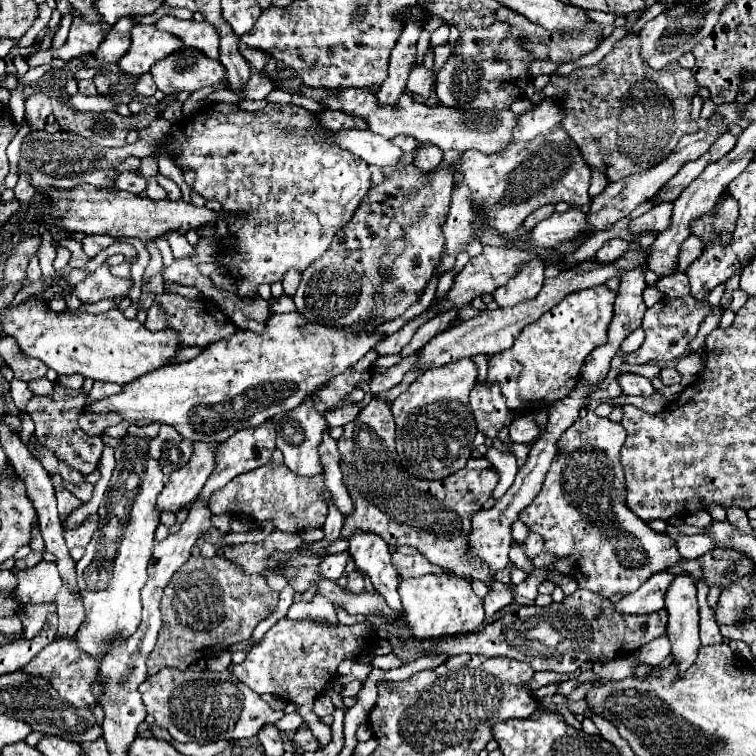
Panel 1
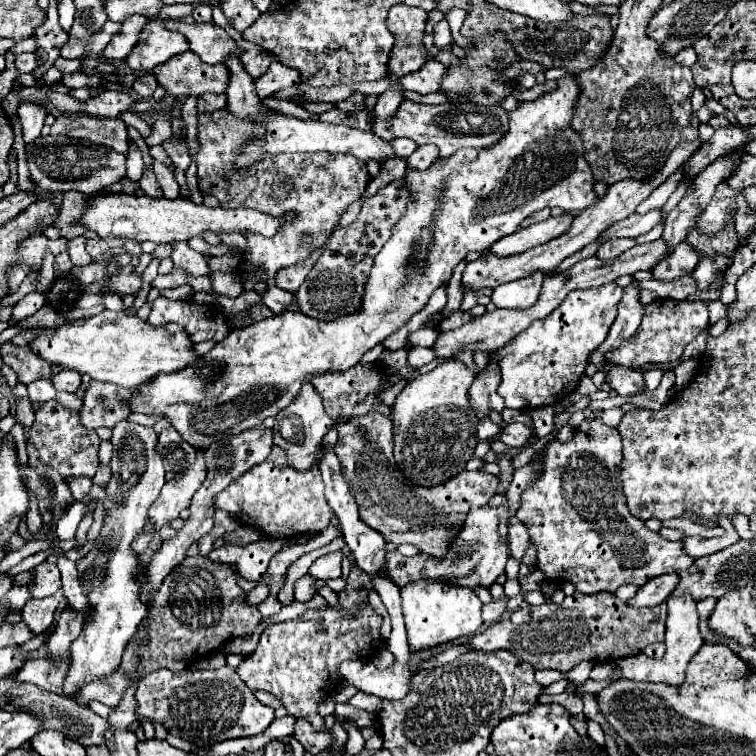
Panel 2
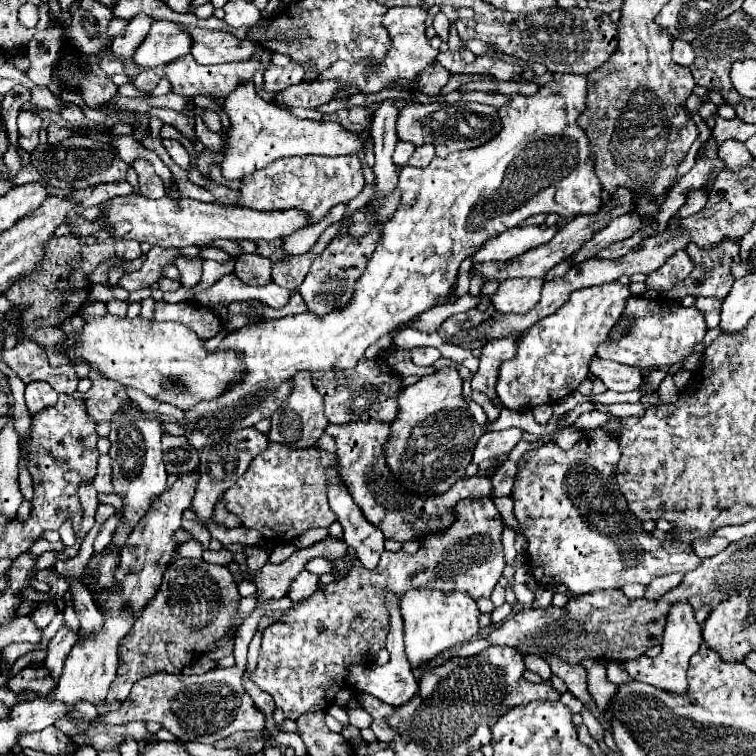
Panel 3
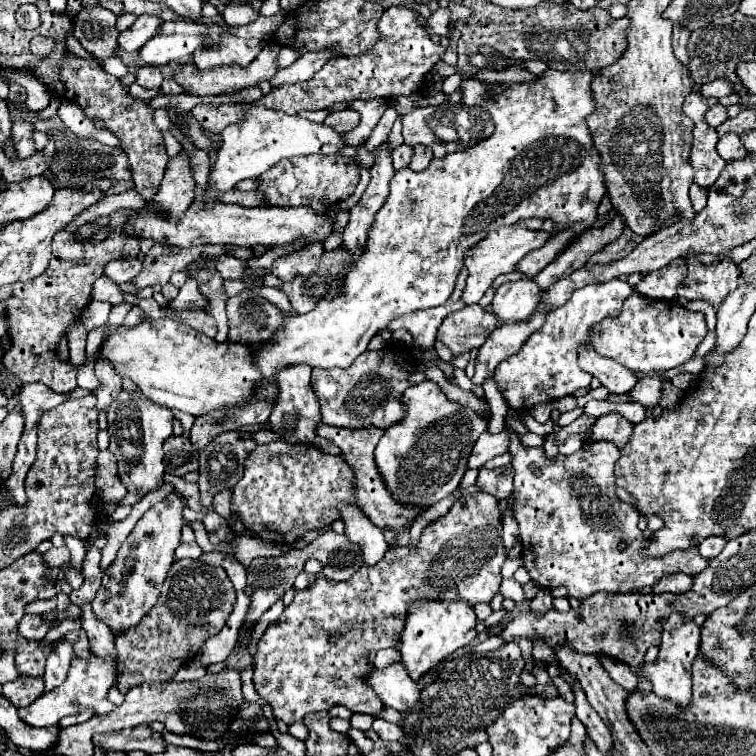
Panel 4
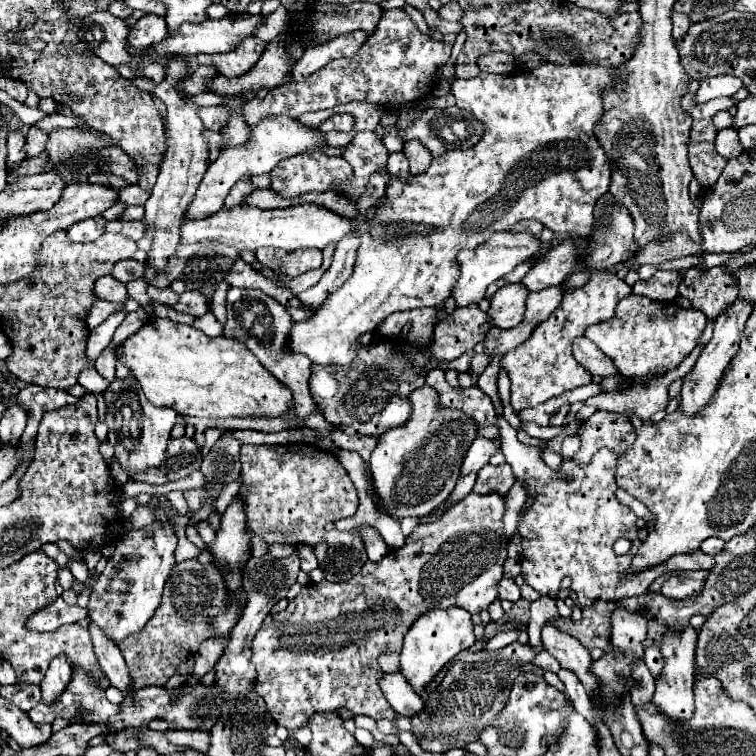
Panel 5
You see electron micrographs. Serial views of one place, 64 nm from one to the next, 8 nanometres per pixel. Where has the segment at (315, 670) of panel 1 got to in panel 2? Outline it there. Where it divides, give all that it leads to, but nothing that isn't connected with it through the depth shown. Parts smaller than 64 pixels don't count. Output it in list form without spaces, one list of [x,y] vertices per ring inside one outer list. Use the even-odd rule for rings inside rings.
[[[352,566],[346,586],[338,592],[340,608],[326,606],[322,610],[306,610],[304,616],[288,622],[268,626],[260,642],[240,666],[238,674],[250,690],[266,690],[274,694],[282,706],[288,710],[288,716],[308,718],[314,727],[325,727],[324,719],[318,714],[318,704],[338,688],[338,668],[344,660],[364,660],[366,644],[368,652],[378,652],[382,644],[380,624],[382,616],[368,604],[368,594],[374,590],[372,574],[366,574],[358,566]],[[364,604],[364,608],[360,608]],[[342,610],[350,612],[344,616]]]

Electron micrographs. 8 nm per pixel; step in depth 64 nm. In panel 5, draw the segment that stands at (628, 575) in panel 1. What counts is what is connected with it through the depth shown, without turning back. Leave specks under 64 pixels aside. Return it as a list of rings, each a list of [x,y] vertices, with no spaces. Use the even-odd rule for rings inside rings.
[[[434,368],[426,374],[426,386],[438,392],[438,408],[440,410],[460,410],[468,414],[478,428],[482,426],[498,426],[502,438],[502,454],[506,462],[512,466],[518,478],[526,480],[528,494],[536,496],[536,502],[526,510],[524,520],[520,524],[522,536],[522,578],[524,584],[532,586],[542,596],[556,598],[560,590],[560,582],[564,576],[572,578],[572,592],[580,606],[590,608],[596,600],[614,602],[624,596],[640,596],[648,590],[648,586],[668,570],[710,570],[714,566],[714,556],[704,554],[702,550],[694,550],[694,554],[680,554],[662,566],[662,570],[646,570],[646,574],[638,574],[638,578],[630,578],[630,582],[618,582],[618,574],[630,568],[630,558],[640,546],[636,536],[636,514],[620,504],[616,498],[616,458],[610,450],[598,450],[594,454],[590,466],[574,466],[572,460],[564,460],[558,472],[552,472],[544,460],[540,458],[540,450],[524,446],[516,438],[516,430],[496,414],[496,408],[488,394],[484,394],[478,386],[468,388],[452,388],[446,378],[444,370]],[[570,476],[572,482],[564,478]],[[618,538],[628,538],[632,548],[624,556],[616,556],[612,544]]]

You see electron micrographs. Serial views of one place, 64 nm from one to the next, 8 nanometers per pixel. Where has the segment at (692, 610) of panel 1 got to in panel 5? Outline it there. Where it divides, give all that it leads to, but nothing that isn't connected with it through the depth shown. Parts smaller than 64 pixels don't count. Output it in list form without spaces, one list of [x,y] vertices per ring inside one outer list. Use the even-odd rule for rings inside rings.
[[[686,626],[686,630],[682,630],[682,634],[666,634],[666,638],[662,638],[662,656],[664,656],[664,670],[656,680],[656,692],[652,702],[658,706],[658,710],[662,714],[666,714],[666,718],[670,718],[672,722],[688,722],[694,716],[694,678],[696,678],[696,666],[694,666],[694,648],[696,648],[696,638],[698,632],[692,626]]]

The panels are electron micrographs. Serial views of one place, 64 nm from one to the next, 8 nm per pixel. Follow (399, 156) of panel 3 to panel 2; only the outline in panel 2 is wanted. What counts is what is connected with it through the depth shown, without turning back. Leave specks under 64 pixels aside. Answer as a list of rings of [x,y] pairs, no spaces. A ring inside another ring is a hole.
[[[396,138],[396,140],[392,142],[392,146],[394,146],[396,156],[402,158],[402,160],[406,160],[406,158],[416,150],[416,142],[412,142],[412,140],[408,140],[408,138]]]

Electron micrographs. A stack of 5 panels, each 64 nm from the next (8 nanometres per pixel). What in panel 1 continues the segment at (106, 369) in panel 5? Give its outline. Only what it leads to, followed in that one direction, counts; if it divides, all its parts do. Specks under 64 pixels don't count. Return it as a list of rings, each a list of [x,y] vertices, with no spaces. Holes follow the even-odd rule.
[[[94,382],[94,388],[92,388],[92,390],[88,392],[88,396],[86,396],[86,406],[94,404],[94,402],[98,402],[98,400],[104,400],[104,398],[108,398],[108,396],[114,396],[114,394],[118,394],[118,392],[122,392],[122,386],[118,386],[118,384]],[[82,412],[78,422],[80,422],[80,428],[82,428],[86,434],[98,436],[98,434],[102,434],[102,432],[104,432],[104,428],[106,428],[106,426],[120,424],[120,422],[122,422],[122,416],[118,416],[118,412],[108,412],[108,414]]]

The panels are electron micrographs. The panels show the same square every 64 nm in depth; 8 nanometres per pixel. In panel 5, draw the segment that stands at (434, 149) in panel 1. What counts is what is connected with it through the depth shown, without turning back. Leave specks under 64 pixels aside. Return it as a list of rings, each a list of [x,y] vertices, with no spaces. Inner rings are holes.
[[[412,140],[412,142],[404,142],[404,148],[402,152],[406,154],[408,162],[410,162],[410,174],[412,176],[418,176],[418,174],[424,174],[432,162],[432,154],[430,150],[426,150],[426,146],[418,140]]]

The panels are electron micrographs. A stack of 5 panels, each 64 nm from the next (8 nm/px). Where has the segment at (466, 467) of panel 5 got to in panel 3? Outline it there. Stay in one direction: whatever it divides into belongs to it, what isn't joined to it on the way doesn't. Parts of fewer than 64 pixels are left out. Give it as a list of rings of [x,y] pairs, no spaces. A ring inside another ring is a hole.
[[[508,428],[508,430],[502,430],[502,432],[486,432],[474,448],[472,462],[480,464],[480,462],[492,460],[500,454],[508,454],[520,438],[522,438],[520,428]]]

